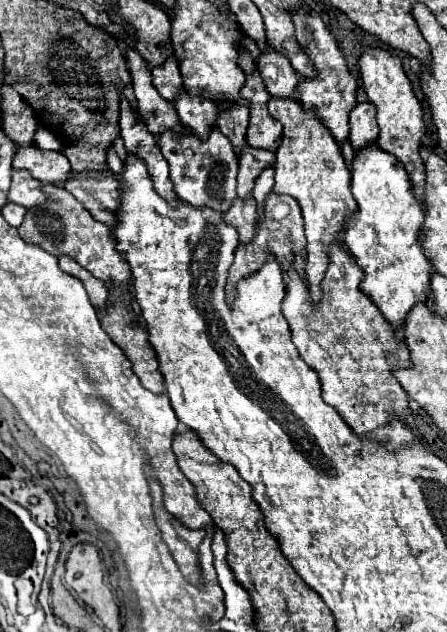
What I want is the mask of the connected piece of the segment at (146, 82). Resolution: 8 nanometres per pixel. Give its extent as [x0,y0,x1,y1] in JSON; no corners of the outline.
[123,46,181,134]

